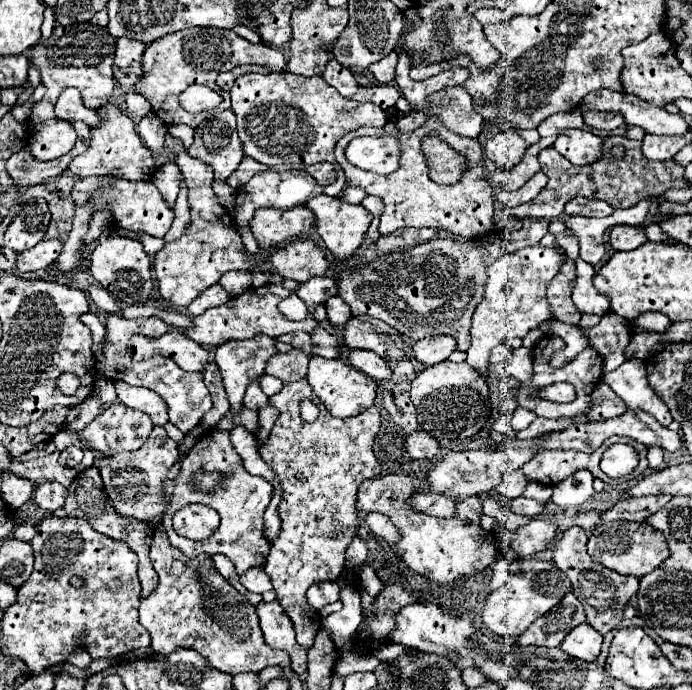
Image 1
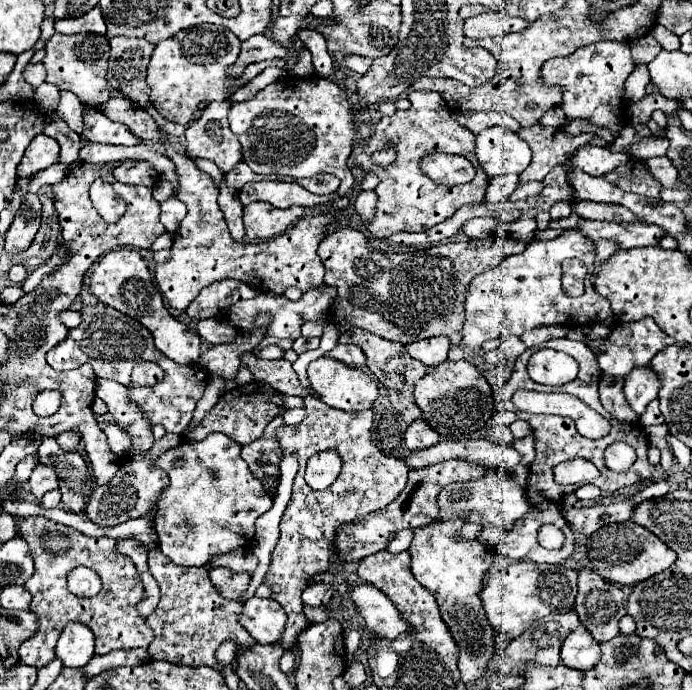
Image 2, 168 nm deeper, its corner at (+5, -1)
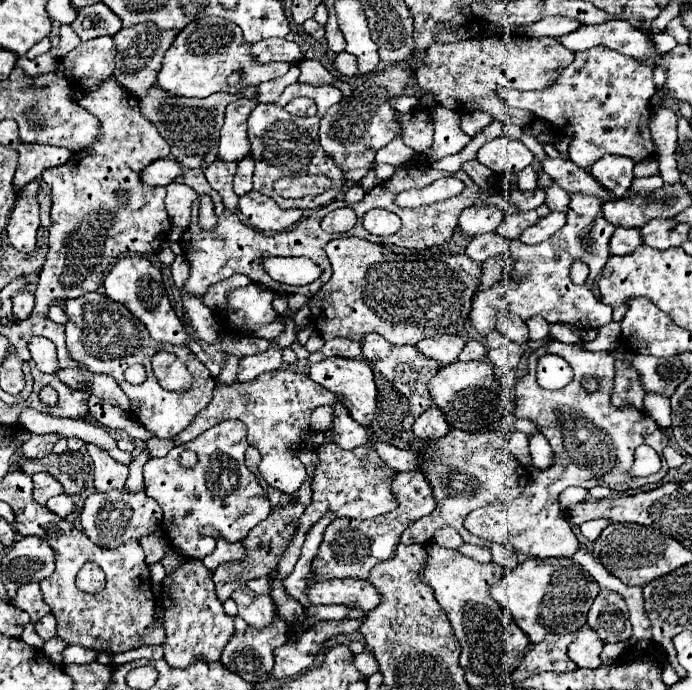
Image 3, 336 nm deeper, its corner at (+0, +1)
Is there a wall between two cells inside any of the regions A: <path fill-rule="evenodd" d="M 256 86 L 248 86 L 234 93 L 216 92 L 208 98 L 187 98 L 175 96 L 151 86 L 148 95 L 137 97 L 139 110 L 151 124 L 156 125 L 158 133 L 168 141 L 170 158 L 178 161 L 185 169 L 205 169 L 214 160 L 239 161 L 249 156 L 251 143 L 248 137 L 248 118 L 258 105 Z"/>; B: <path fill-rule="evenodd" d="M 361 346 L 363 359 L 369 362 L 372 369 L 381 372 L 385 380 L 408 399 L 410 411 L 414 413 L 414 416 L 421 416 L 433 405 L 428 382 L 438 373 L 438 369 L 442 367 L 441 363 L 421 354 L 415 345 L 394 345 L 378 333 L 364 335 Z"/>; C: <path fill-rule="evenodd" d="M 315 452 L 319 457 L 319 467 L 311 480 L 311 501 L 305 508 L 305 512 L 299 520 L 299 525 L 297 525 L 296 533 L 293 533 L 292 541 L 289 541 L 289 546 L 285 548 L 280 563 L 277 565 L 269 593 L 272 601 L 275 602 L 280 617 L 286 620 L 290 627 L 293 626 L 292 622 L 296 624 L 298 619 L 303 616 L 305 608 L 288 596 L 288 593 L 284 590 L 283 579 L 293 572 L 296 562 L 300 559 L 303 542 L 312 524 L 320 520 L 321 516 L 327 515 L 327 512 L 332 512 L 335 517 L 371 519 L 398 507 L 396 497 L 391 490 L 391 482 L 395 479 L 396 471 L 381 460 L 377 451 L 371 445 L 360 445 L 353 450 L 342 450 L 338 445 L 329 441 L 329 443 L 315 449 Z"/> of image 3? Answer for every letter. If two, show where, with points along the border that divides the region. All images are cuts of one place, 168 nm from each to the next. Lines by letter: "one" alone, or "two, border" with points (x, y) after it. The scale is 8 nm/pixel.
A: two, border (252, 99), (240, 97), (225, 107), (216, 149), (219, 157)
B: one
C: one

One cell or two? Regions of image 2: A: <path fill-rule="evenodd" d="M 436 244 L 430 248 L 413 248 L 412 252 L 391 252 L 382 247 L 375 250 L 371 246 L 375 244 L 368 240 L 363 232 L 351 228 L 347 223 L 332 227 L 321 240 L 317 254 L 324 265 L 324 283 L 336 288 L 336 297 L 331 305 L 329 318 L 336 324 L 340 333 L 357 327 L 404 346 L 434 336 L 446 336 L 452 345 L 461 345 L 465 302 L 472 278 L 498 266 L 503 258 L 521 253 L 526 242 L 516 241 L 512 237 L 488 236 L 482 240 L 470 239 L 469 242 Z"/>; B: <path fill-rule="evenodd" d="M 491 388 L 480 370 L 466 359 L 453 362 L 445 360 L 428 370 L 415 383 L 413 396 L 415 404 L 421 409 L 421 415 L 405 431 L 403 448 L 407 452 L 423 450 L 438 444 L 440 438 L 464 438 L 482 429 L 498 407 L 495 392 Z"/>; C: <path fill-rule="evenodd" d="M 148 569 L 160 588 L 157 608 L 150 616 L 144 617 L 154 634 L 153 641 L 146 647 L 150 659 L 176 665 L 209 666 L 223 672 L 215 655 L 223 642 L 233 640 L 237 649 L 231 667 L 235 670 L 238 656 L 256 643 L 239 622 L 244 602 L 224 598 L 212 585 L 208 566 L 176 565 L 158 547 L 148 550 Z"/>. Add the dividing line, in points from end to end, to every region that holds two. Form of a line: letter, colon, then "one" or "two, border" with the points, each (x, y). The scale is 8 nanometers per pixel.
A: one
B: two, border (420, 418), (430, 427), (440, 437)
C: one

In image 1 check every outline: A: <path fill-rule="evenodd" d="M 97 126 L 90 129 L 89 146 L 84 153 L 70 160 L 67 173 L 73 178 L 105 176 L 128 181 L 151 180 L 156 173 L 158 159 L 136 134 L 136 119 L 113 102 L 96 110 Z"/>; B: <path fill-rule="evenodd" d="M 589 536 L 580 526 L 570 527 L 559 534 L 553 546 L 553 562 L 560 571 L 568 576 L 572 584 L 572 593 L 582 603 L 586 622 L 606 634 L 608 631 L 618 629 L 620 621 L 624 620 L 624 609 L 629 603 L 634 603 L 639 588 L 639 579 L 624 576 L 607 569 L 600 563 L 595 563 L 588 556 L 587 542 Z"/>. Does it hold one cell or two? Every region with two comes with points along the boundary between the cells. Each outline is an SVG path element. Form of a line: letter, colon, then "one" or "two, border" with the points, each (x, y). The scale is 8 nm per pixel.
A: one
B: one

